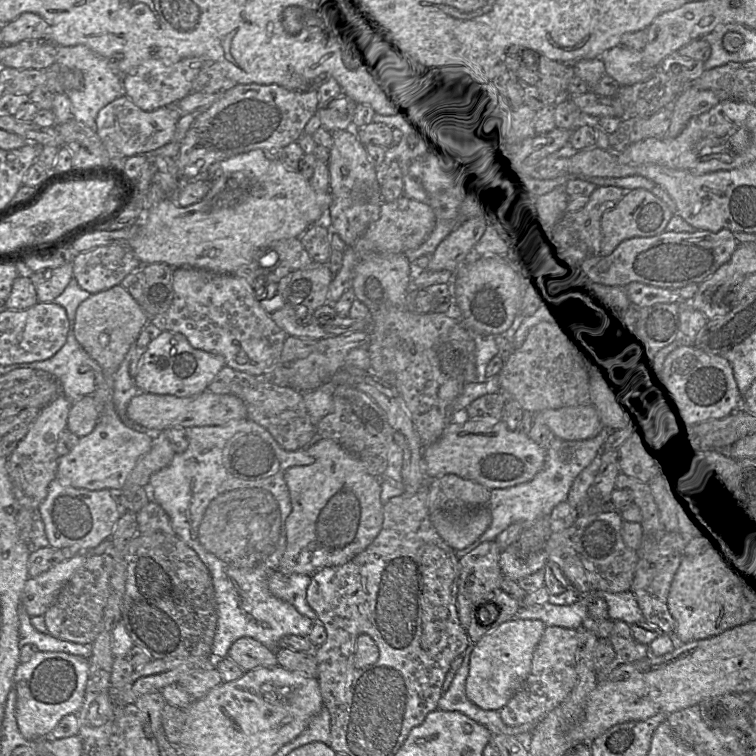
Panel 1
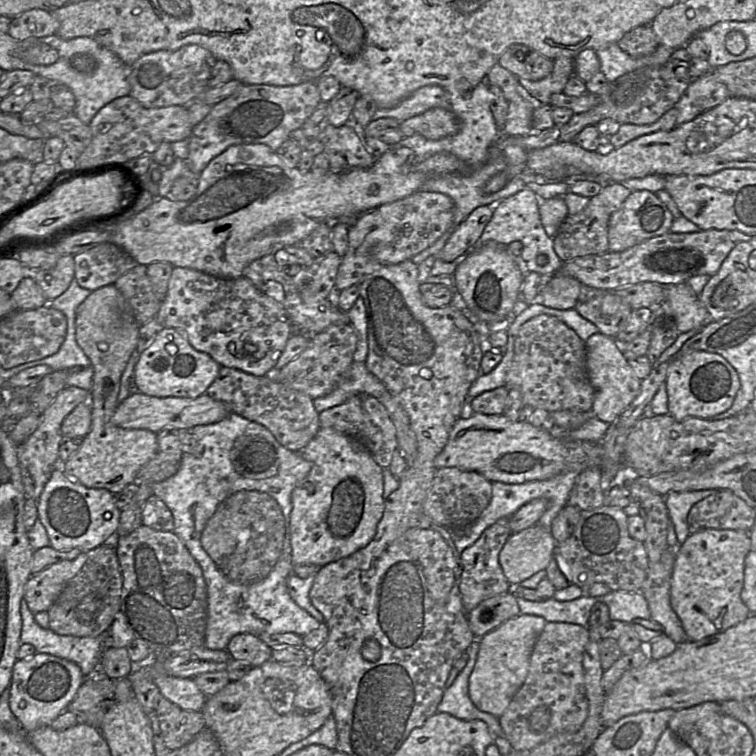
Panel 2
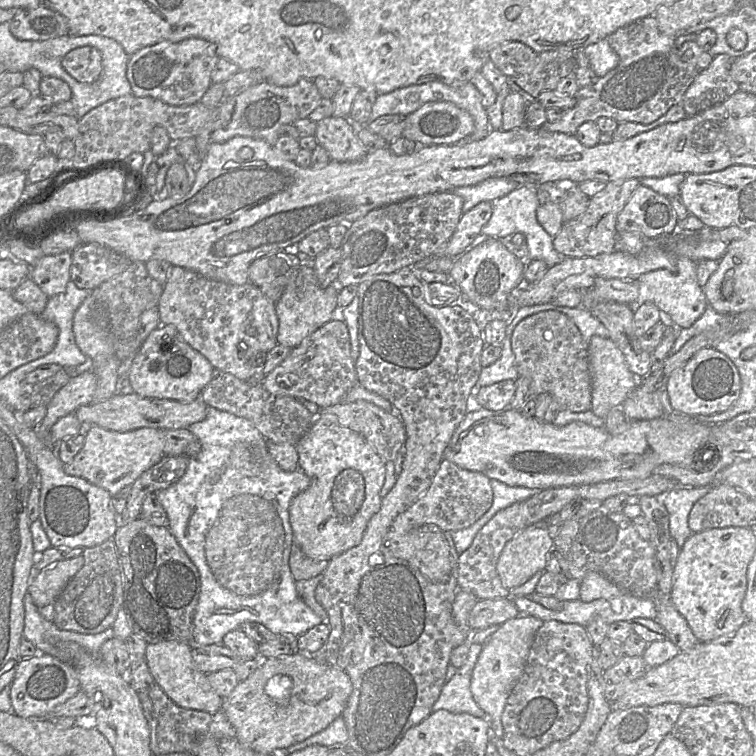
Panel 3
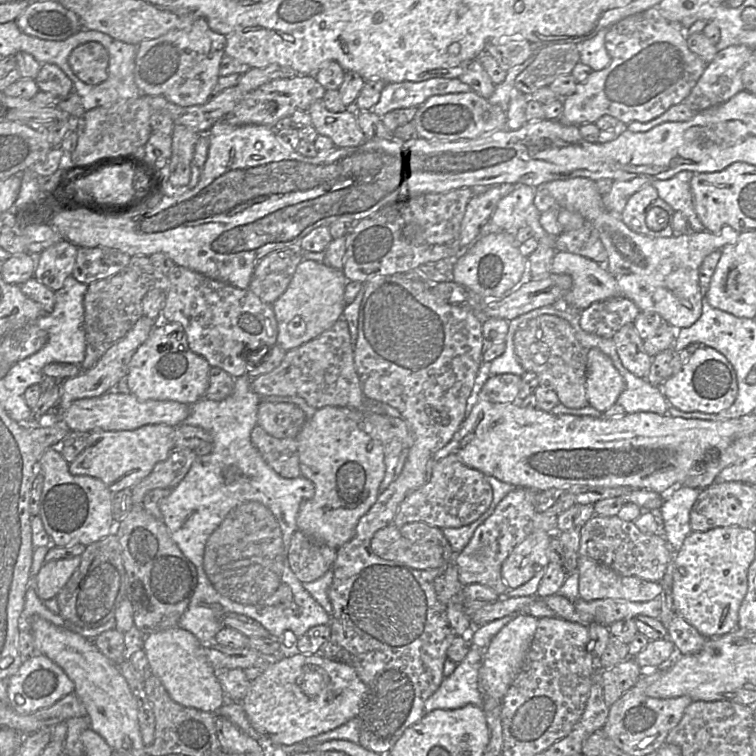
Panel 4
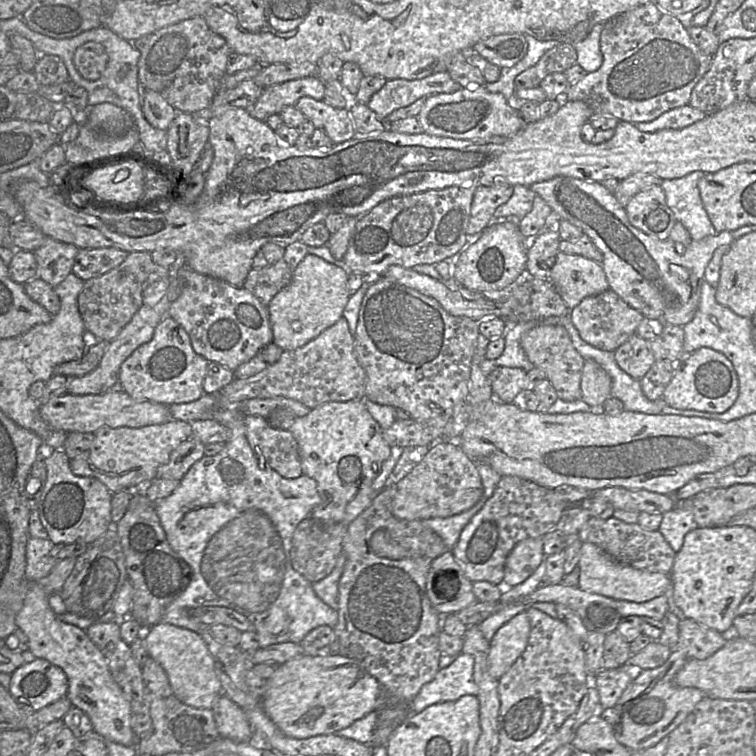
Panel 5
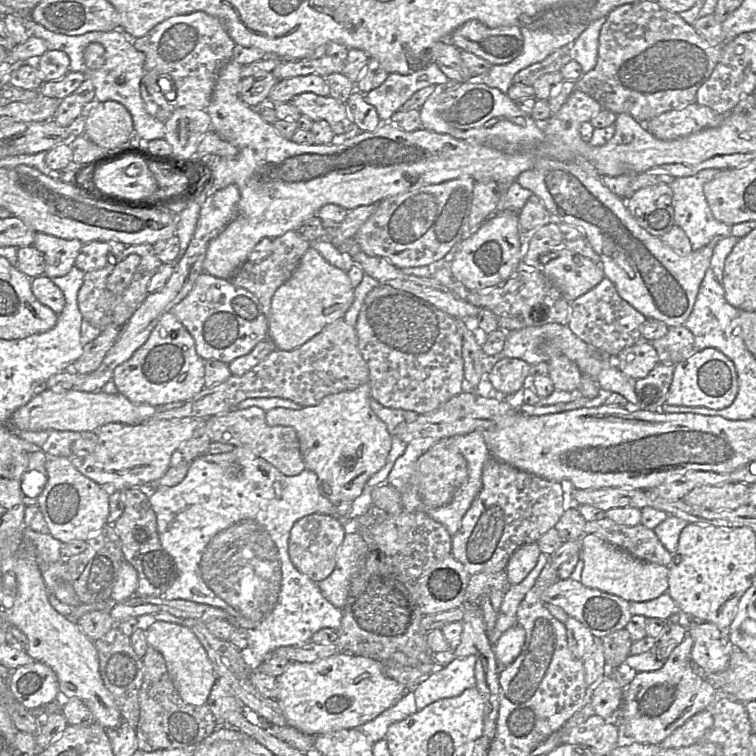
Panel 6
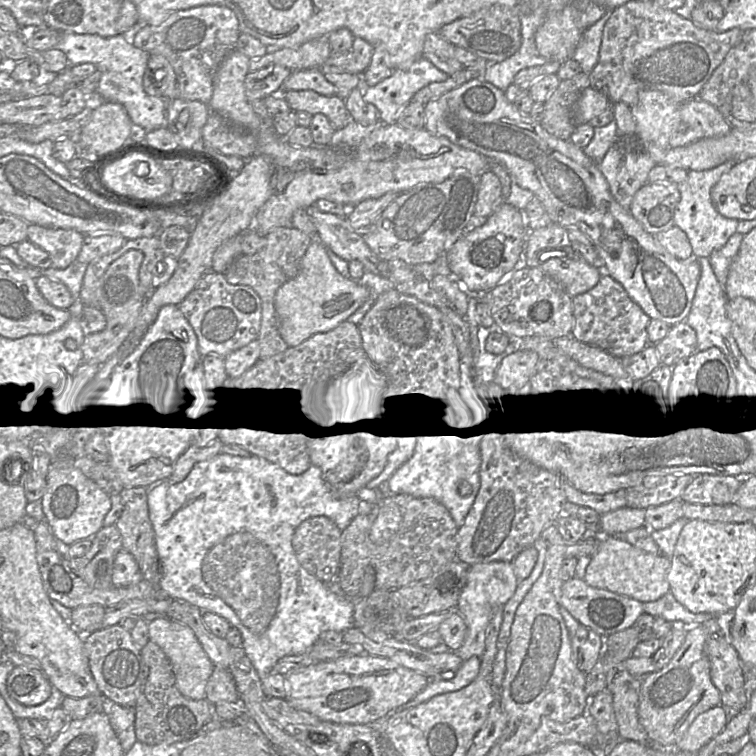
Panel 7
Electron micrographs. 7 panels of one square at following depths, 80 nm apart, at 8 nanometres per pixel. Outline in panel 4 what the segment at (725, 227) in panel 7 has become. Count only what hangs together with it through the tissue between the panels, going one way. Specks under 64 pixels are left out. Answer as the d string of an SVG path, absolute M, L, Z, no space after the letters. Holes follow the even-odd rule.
M681 171L670 179L651 180L651 185L657 190L659 197L669 204L675 212L681 212L687 219L691 232L705 230L699 220L693 205L690 181L695 173Z

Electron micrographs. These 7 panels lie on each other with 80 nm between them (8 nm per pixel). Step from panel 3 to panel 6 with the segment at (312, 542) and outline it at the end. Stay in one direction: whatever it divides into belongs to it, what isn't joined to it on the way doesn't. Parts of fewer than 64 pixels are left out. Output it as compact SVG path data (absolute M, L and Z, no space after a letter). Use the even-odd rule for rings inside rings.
M367 382L354 390L329 394L314 406L300 410L277 407L266 412L268 425L295 429L305 469L317 475L321 494L337 507L336 517L344 521L367 481L385 465L392 447L393 435L372 410L371 400Z

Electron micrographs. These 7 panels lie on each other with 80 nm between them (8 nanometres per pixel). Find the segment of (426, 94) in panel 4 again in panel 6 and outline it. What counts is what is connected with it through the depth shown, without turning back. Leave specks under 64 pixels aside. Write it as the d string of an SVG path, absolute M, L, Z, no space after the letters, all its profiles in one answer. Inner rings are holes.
M431 62L428 66L410 74L389 73L387 79L379 87L364 94L364 99L376 108L382 123L389 122L392 115L399 111L415 92L431 85L450 87L450 82L437 64Z

